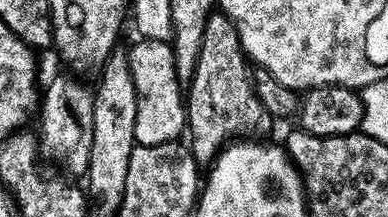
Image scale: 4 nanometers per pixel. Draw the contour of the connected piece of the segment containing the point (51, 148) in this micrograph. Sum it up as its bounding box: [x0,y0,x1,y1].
[38,75,94,178]

